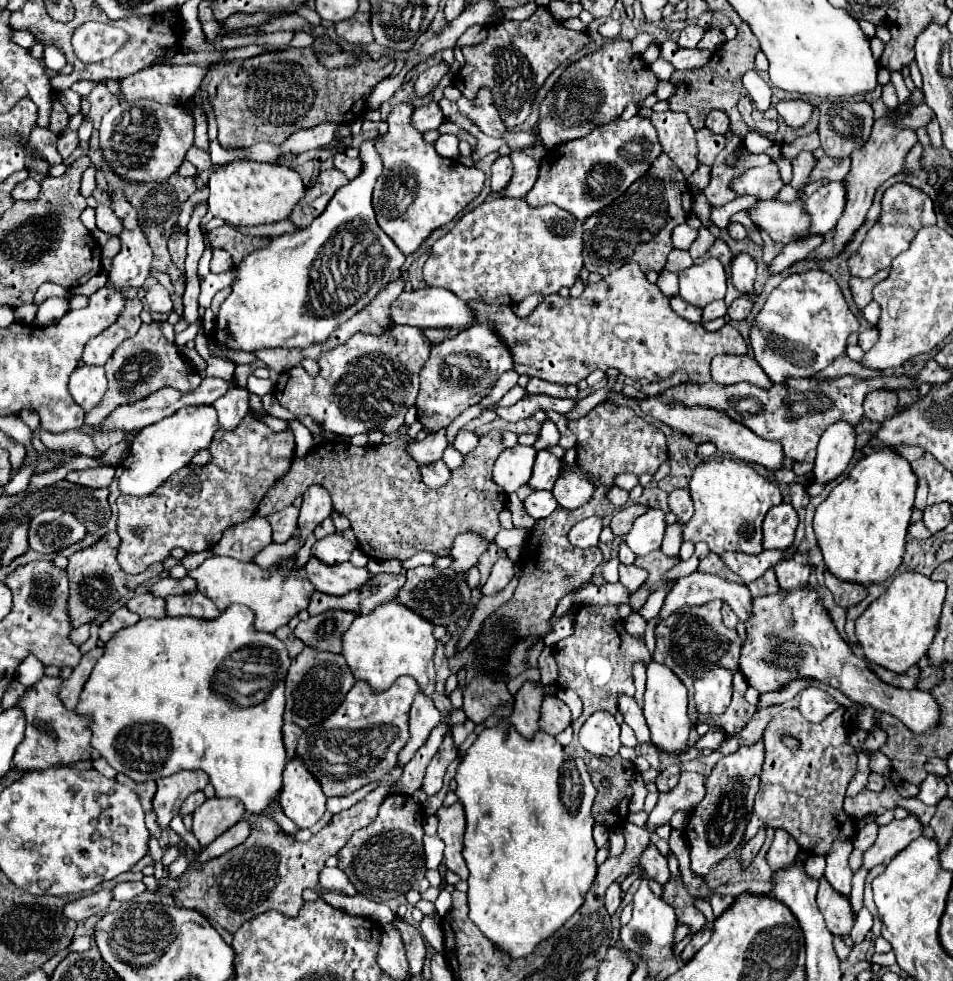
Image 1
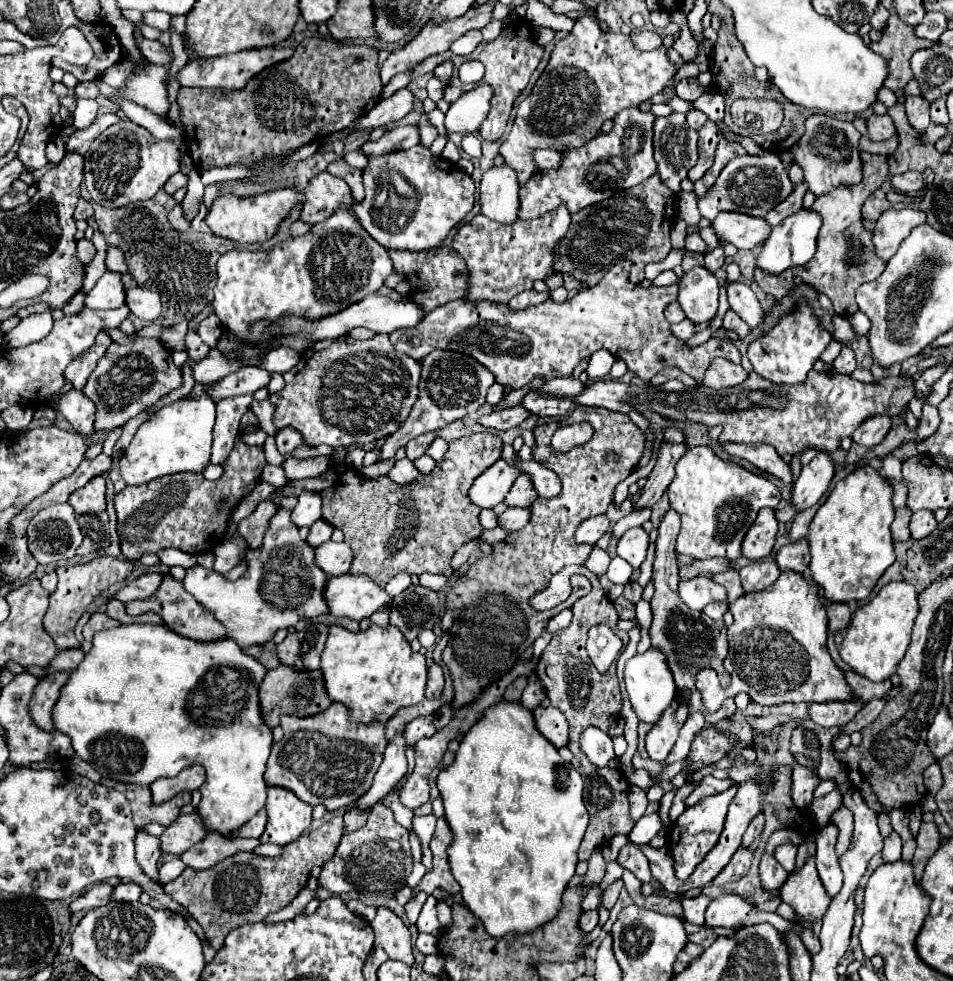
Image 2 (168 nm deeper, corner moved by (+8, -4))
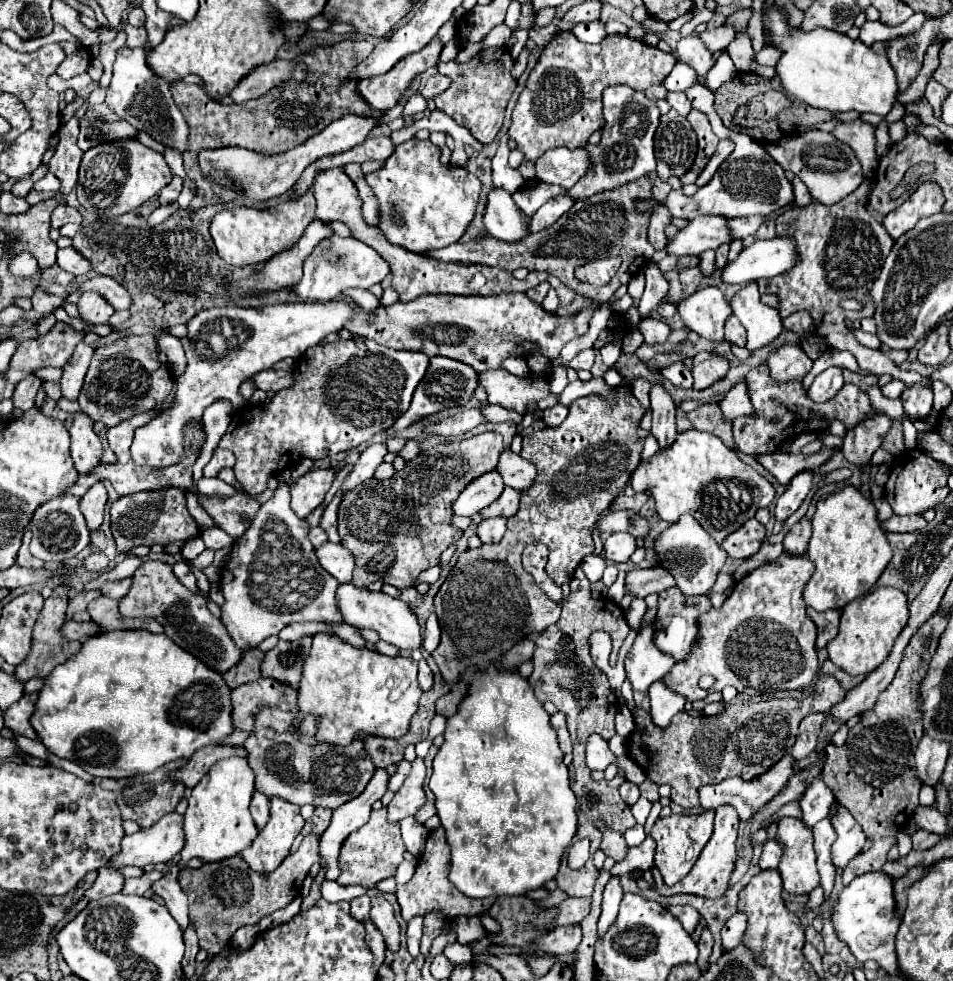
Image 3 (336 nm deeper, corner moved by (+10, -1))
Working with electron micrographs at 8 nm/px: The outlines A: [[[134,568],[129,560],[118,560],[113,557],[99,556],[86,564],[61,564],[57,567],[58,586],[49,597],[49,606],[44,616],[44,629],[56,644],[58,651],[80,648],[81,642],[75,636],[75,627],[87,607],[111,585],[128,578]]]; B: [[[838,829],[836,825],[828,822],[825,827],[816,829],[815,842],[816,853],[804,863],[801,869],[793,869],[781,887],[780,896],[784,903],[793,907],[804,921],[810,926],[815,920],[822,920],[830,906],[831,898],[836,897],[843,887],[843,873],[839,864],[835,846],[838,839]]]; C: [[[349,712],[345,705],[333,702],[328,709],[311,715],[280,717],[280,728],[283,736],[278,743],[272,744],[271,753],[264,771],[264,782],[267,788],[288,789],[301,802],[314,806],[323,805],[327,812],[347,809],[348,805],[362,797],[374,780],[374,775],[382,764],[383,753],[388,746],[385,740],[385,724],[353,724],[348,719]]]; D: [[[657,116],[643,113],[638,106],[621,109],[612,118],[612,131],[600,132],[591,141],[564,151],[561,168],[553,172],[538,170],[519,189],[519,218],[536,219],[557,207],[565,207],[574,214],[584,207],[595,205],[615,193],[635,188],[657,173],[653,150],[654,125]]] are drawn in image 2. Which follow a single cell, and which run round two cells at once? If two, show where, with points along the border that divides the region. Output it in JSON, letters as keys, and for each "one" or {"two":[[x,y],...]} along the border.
{"A":"one","B":{"two":[[815,855],[815,869],[830,898]]},"C":"one","D":"one"}

